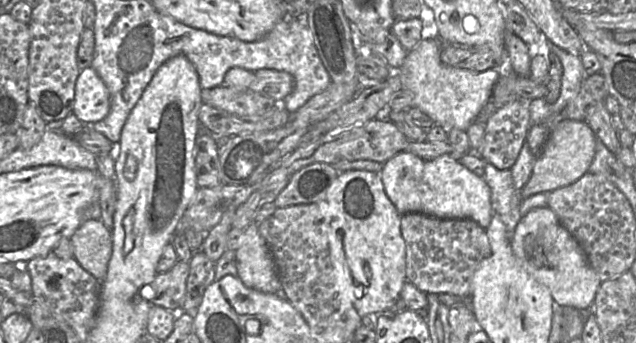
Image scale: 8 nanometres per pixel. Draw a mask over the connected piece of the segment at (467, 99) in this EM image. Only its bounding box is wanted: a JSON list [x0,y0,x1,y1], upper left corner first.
[400,37,499,132]

